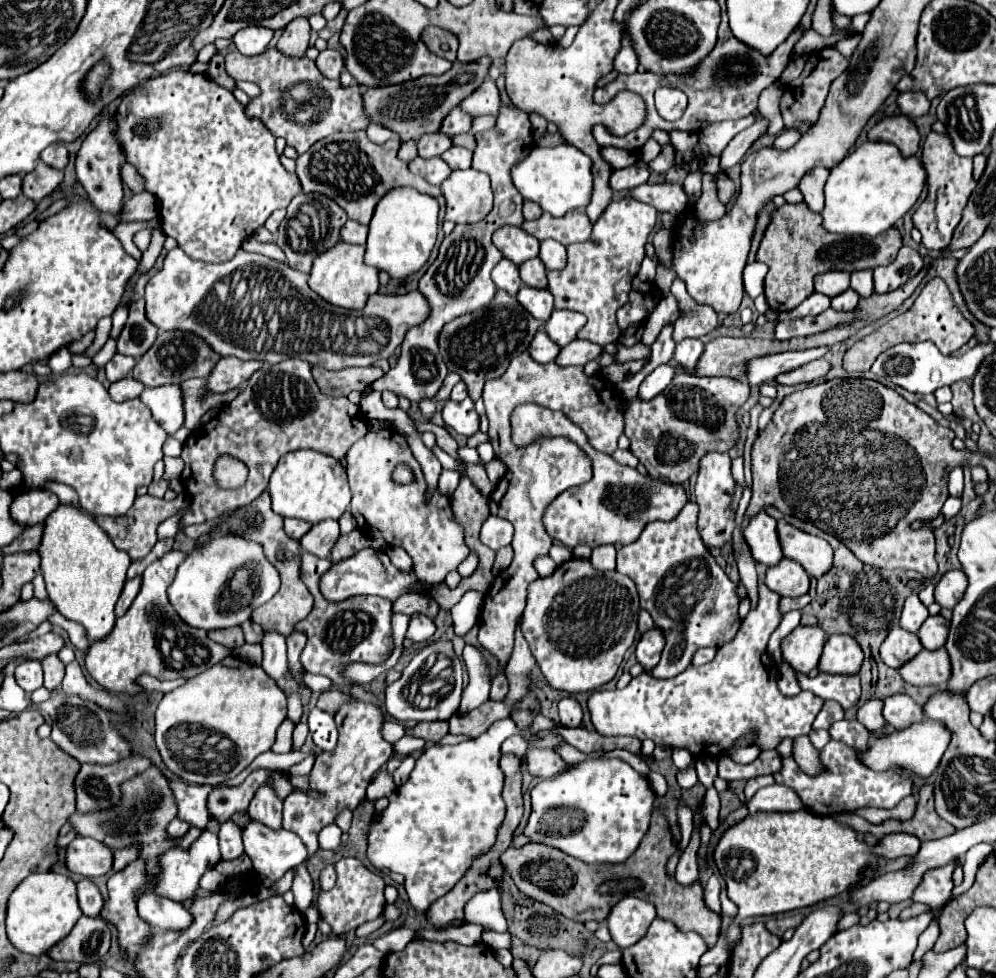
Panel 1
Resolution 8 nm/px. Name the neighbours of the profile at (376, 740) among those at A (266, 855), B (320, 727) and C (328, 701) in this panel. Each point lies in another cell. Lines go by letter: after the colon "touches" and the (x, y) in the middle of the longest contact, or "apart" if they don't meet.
A: touches (300, 839)
B: touches (337, 737)
C: touches (341, 705)

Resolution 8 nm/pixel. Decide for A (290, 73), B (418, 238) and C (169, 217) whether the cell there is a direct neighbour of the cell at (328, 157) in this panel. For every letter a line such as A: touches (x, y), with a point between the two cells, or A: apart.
A: touches (331, 135)
B: touches (397, 187)
C: touches (300, 181)

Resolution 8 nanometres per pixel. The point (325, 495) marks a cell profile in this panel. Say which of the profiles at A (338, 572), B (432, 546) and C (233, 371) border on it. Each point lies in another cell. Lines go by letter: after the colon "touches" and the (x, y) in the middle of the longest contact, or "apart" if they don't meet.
A: apart
B: touches (349, 488)
C: apart

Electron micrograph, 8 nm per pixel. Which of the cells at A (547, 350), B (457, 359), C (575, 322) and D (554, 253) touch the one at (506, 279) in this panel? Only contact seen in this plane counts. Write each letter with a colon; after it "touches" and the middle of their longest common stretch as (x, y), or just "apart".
A: apart
B: touches (506, 291)
C: apart
D: apart

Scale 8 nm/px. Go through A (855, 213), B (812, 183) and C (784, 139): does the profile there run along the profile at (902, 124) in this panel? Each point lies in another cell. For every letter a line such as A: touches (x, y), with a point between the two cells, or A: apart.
A: touches (894, 145)
B: apart
C: apart

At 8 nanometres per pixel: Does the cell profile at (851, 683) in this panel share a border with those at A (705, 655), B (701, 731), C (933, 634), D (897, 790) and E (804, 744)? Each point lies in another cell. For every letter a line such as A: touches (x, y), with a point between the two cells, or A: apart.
A: apart
B: touches (814, 694)
C: apart
D: apart
E: apart

